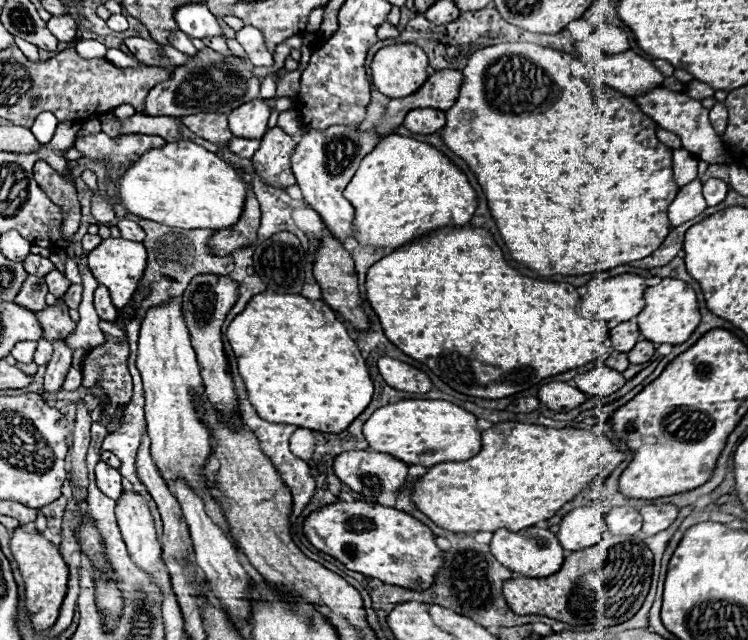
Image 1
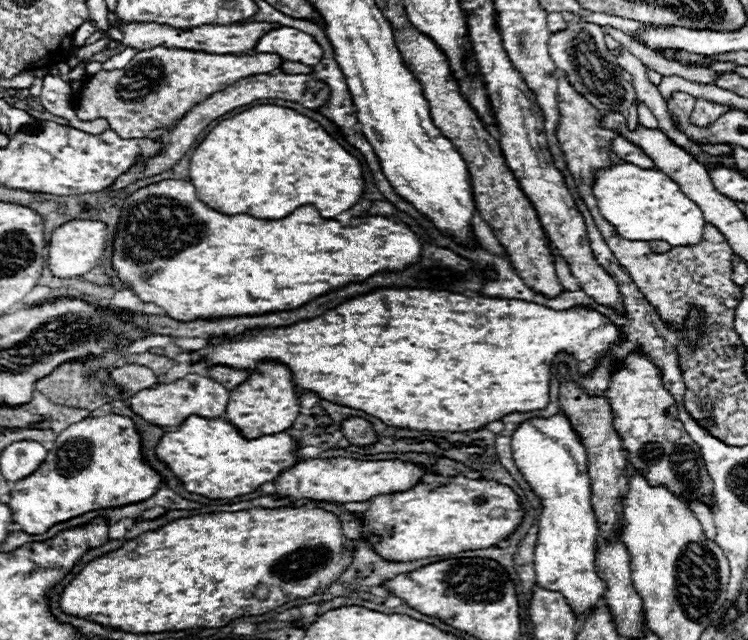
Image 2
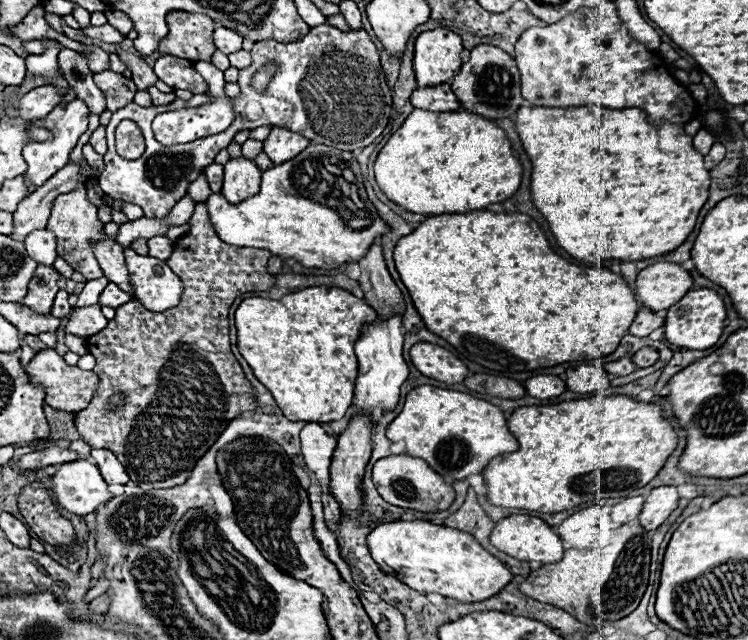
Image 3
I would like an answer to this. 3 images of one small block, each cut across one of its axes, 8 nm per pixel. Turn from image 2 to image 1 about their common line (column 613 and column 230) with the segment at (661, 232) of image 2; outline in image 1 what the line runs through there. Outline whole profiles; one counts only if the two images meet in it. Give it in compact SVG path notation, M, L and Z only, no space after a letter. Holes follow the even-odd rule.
M190 140L166 142L162 148L144 152L118 178L120 202L130 214L186 230L234 226L242 214L246 186L228 162Z

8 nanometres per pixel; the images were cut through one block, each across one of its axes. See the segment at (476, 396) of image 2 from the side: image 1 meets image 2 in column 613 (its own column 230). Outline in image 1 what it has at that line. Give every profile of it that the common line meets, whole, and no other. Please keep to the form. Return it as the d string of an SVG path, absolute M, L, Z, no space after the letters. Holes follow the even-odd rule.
M262 292L254 296L246 304L246 310L230 322L226 338L236 356L248 400L268 422L294 424L298 428L320 432L342 432L372 400L374 384L364 358L344 324L334 318L332 308L322 300L308 300L300 294Z

